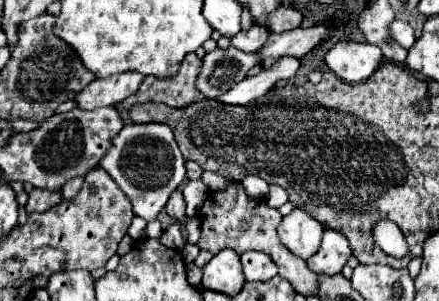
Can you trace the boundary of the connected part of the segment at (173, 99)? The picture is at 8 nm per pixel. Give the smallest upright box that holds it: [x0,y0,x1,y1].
[116,53,204,123]

